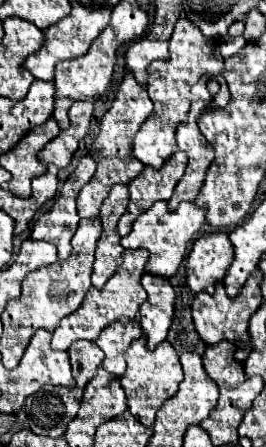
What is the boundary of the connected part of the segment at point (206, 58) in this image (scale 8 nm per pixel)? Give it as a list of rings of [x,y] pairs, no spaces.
[[[180,17],[170,39],[170,59],[153,61],[149,67],[146,89],[154,103],[154,111],[142,123],[134,139],[134,157],[138,157],[144,165],[158,169],[170,155],[174,155],[174,151],[178,149],[174,139],[176,127],[186,119],[192,103],[190,87],[202,75],[218,75],[222,71],[224,57],[220,55],[220,41],[204,37],[194,21],[190,21],[188,17]]]

